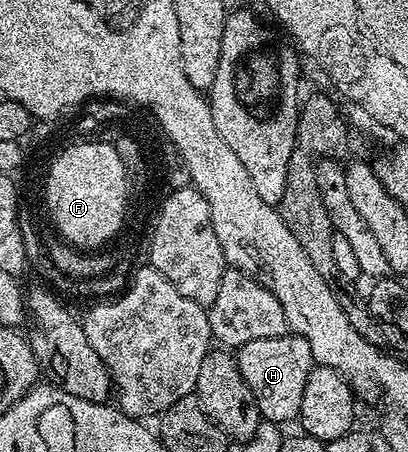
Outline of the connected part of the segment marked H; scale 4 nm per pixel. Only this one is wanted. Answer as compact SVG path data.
M294 333L281 337L261 337L261 341L249 341L238 347L234 356L241 369L241 377L245 377L245 385L249 385L257 397L260 416L276 425L294 424L299 417L305 381L309 381L311 368L316 366L309 341Z

